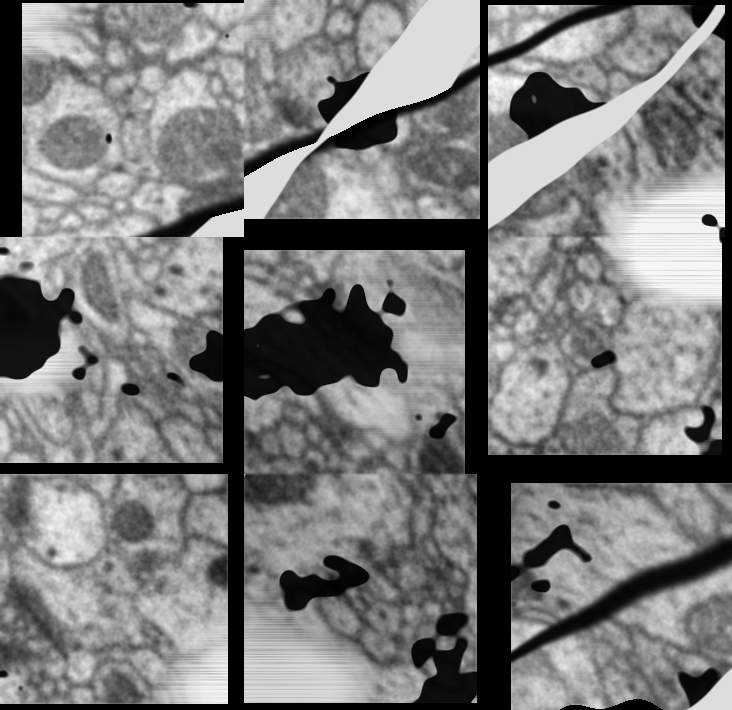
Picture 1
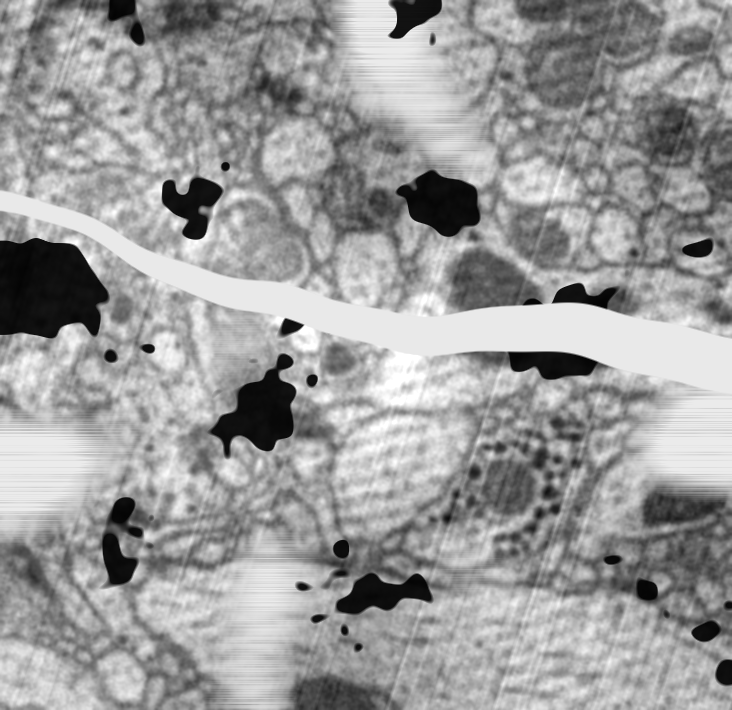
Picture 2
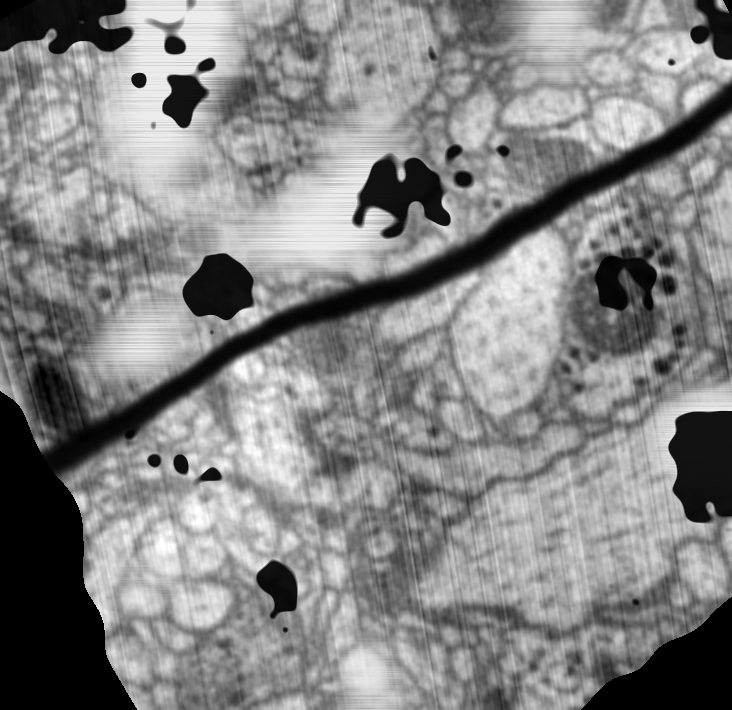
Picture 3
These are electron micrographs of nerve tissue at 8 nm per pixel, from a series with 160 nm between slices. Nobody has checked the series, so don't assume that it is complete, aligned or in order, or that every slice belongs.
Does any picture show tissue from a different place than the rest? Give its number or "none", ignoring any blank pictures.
none

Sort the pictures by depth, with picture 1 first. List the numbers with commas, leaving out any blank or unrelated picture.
1, 2, 3

